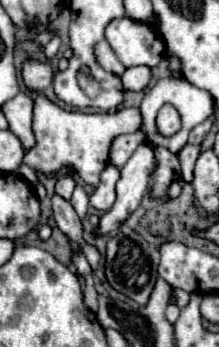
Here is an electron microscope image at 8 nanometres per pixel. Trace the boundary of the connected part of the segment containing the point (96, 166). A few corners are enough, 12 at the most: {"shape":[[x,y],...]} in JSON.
{"shape":[[34,99],[24,163],[98,185],[108,147],[142,125],[138,109],[64,111]]}

